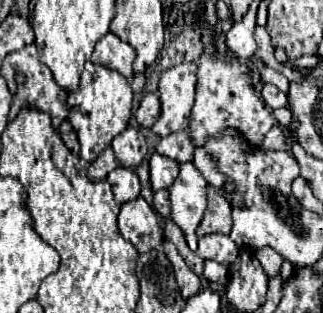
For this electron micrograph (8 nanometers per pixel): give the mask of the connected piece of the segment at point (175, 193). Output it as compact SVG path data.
M182 163L180 175L170 187L170 203L172 203L172 221L184 231L184 237L192 251L196 251L196 227L202 221L206 209L206 179L194 167L194 163Z

